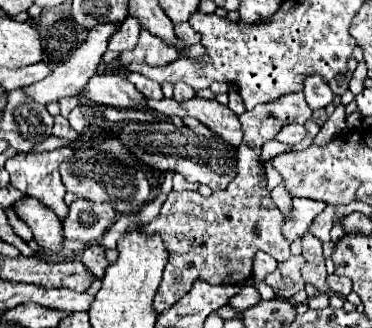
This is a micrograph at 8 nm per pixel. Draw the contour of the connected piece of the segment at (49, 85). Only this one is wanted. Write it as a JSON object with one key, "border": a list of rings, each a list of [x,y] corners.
{"border":[[[98,24],[98,28],[88,30],[84,44],[78,46],[74,50],[74,54],[62,66],[56,66],[48,78],[24,88],[24,92],[40,104],[50,104],[50,102],[56,102],[58,98],[64,98],[64,96],[76,96],[82,90],[82,84],[86,84],[90,80],[90,76],[96,74],[96,66],[100,64],[106,48],[108,48],[108,40],[118,28],[120,28],[120,24],[118,26],[116,24]]]}

